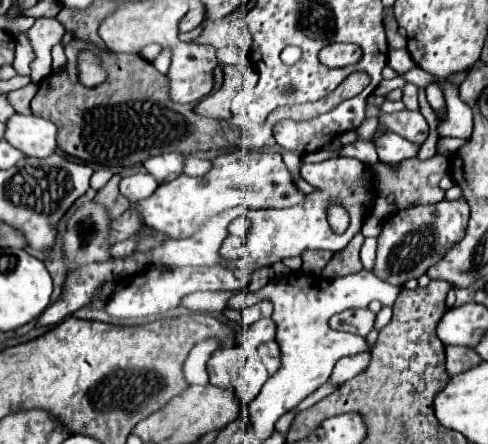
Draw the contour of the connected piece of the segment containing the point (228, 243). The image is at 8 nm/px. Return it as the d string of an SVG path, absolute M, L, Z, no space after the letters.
M230 234L230 236L224 240L224 244L222 244L222 248L220 248L220 254L222 254L222 258L226 258L226 260L238 260L238 258L248 256L248 246L246 246L246 242L244 242L240 236Z

